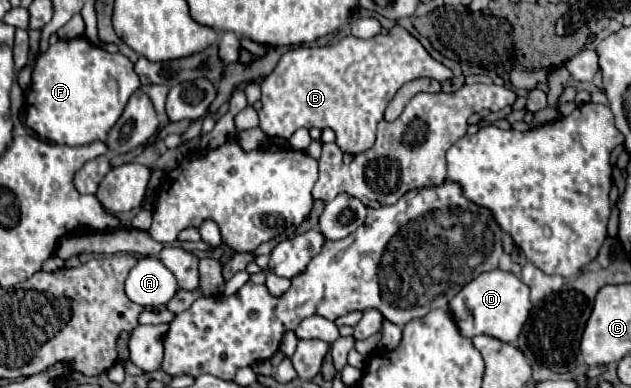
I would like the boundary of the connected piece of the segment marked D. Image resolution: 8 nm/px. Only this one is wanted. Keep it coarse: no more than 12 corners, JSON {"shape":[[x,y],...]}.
{"shape":[[513,272],[479,274],[449,302],[463,336],[515,342],[531,306]]}

